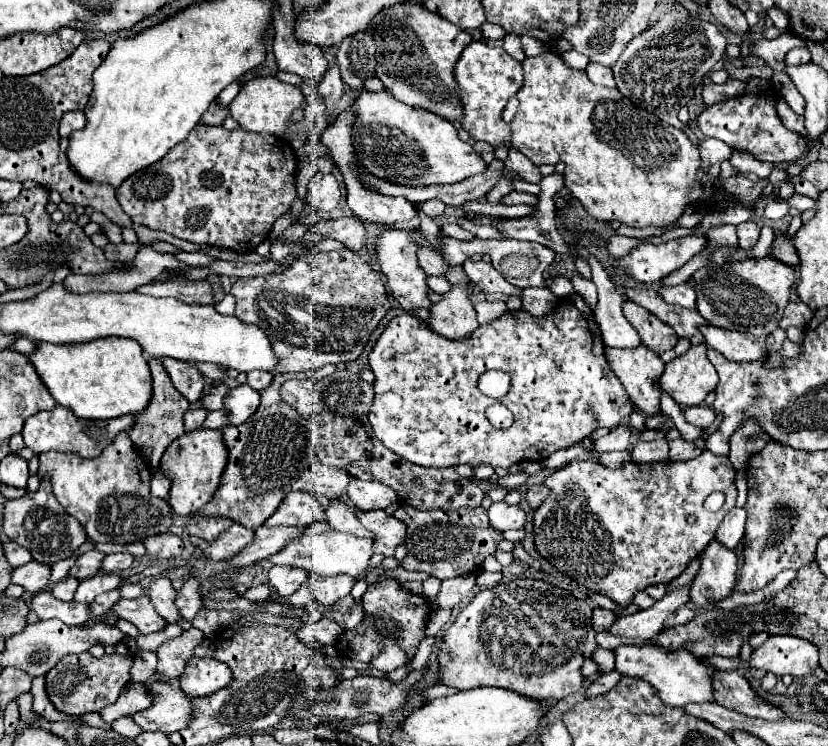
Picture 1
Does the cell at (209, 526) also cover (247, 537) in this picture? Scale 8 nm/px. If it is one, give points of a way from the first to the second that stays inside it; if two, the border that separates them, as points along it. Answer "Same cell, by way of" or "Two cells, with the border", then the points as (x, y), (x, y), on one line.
Two cells, with the border (190, 535), (196, 535), (203, 541), (212, 543), (219, 538), (219, 535), (230, 529), (234, 522)

